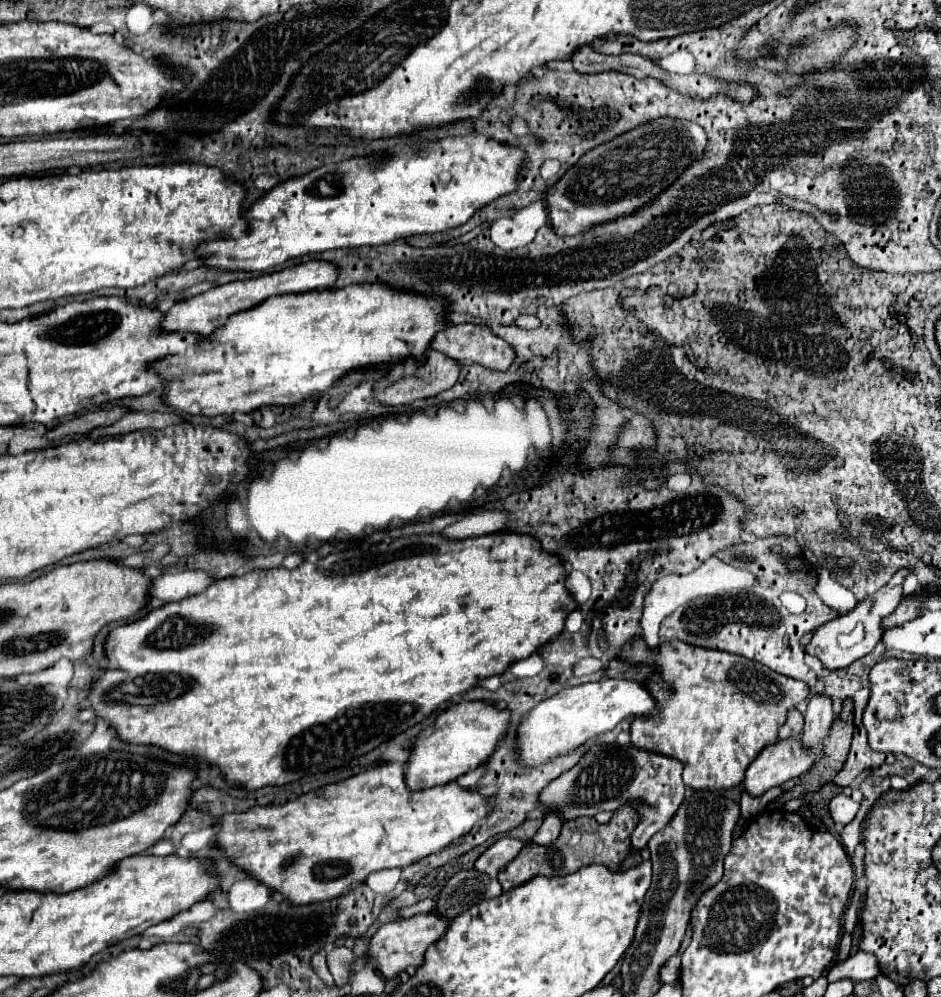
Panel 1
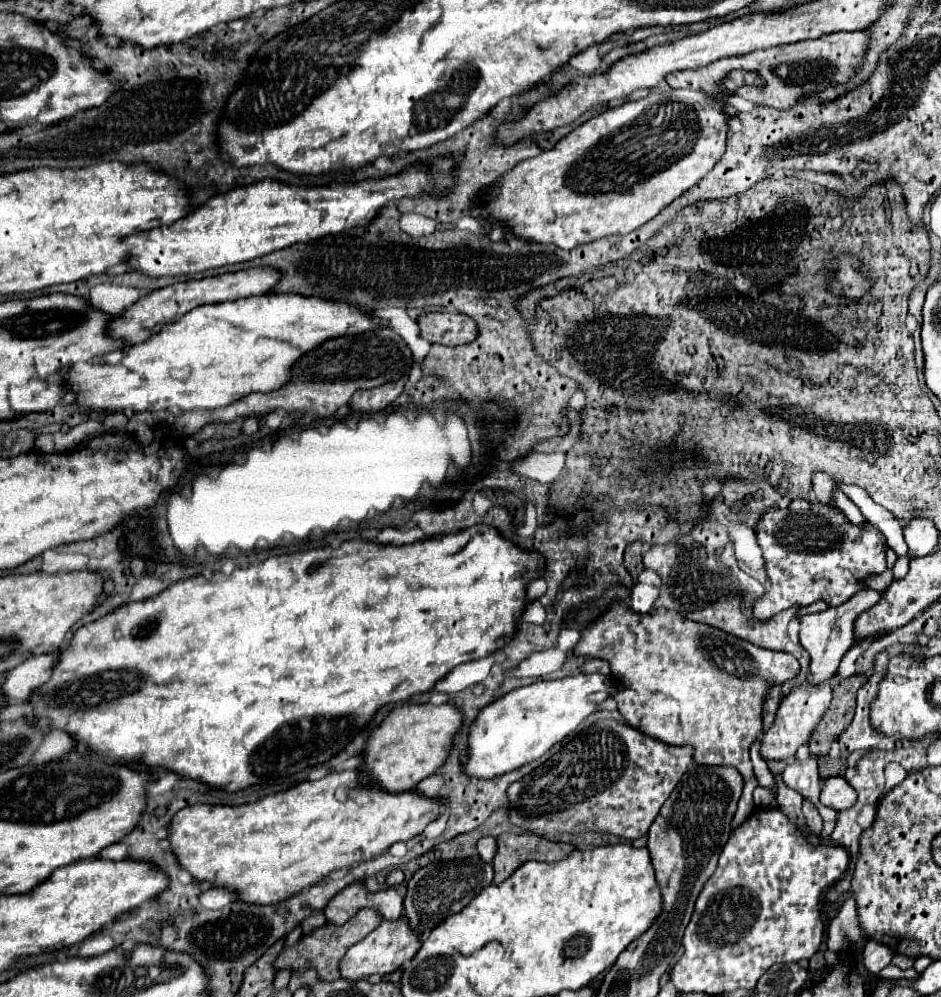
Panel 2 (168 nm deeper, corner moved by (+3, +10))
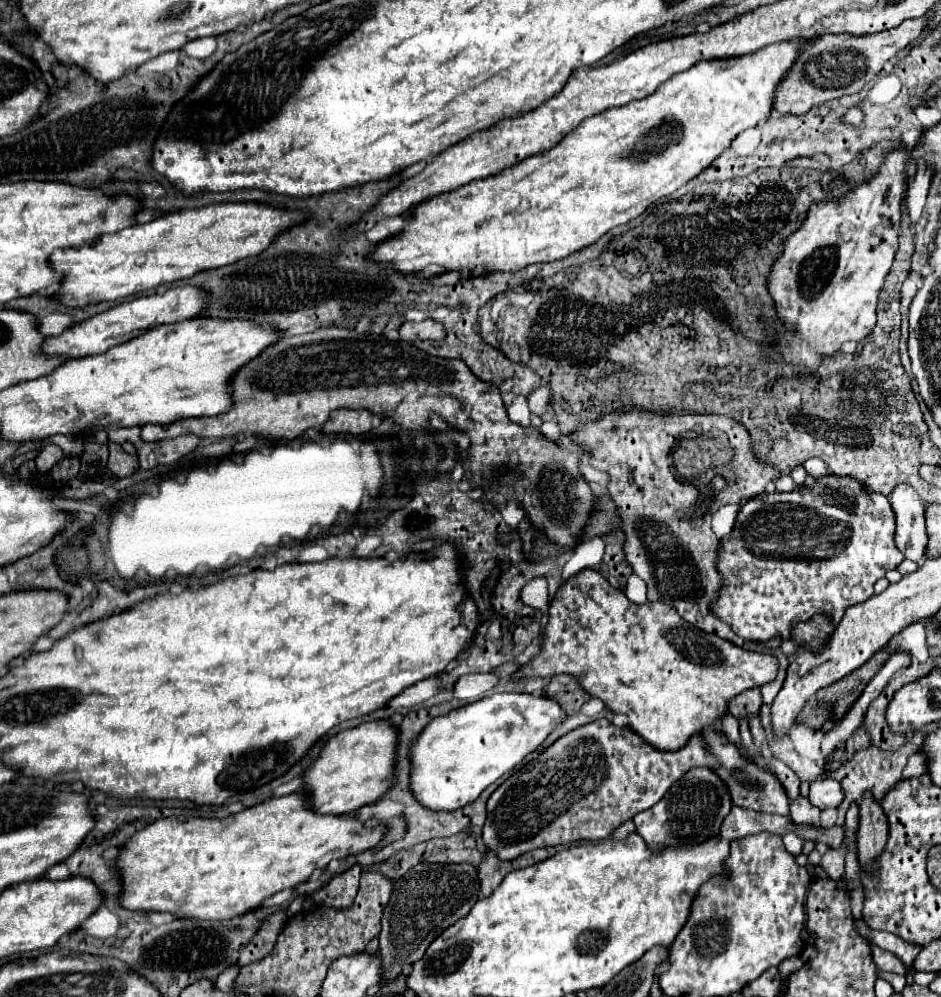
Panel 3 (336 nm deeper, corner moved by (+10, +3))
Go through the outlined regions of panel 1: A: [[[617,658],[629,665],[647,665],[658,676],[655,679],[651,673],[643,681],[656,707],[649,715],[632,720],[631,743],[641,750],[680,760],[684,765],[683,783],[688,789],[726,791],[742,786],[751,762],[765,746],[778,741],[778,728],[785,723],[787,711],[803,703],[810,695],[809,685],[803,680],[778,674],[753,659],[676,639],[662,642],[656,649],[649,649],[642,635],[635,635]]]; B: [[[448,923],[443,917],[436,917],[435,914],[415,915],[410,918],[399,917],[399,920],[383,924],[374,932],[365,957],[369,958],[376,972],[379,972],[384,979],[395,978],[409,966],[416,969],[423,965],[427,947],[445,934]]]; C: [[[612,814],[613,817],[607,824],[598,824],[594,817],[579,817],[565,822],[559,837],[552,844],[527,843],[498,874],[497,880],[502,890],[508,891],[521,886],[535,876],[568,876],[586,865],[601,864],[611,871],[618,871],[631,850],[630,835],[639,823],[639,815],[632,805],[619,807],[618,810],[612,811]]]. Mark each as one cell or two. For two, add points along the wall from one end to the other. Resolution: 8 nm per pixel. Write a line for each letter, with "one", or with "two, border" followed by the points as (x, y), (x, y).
A: one
B: one
C: one

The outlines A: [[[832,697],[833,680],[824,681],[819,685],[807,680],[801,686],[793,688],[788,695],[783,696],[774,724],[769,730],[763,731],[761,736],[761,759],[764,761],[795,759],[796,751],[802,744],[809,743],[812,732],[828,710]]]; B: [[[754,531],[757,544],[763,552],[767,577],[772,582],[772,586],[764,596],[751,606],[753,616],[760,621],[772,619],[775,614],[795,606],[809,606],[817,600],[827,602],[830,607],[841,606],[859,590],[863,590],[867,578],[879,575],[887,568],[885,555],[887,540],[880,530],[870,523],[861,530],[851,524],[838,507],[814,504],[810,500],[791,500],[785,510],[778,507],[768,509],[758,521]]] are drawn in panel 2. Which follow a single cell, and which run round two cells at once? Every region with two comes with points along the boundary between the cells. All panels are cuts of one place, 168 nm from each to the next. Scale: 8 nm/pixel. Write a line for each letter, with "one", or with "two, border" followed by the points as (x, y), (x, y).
A: one
B: one

